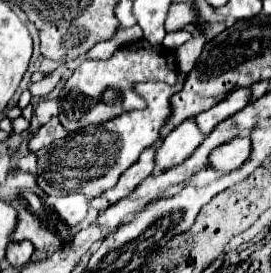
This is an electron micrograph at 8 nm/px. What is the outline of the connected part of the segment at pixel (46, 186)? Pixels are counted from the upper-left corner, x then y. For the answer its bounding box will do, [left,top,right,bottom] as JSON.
[39,79,183,199]

